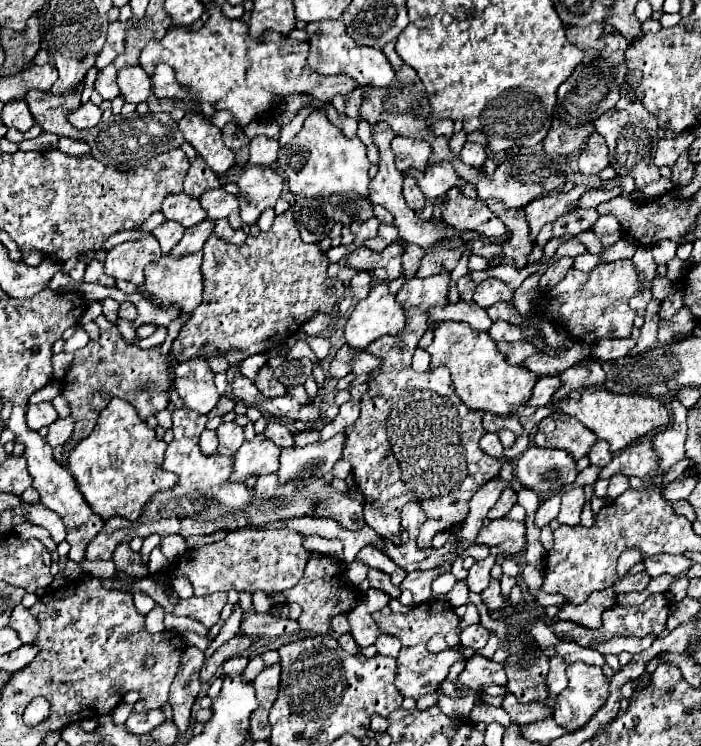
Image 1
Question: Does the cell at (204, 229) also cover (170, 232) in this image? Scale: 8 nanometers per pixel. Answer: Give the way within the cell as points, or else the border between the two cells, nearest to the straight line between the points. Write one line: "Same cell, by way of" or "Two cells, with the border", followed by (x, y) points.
Two cells, with the border (169, 255), (169, 253), (178, 245), (178, 242), (180, 242), (180, 240), (182, 239), (185, 229)

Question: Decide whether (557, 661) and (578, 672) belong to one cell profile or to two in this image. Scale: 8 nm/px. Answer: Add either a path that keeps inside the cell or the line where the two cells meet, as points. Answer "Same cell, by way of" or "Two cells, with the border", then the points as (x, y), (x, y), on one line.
Two cells, with the border (553, 699), (558, 697), (558, 694), (568, 687), (567, 667), (569, 664)

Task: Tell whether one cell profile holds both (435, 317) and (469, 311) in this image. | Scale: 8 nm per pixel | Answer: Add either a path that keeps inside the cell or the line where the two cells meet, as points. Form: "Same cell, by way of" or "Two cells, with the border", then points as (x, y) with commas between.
Same cell, by way of (452, 311)

